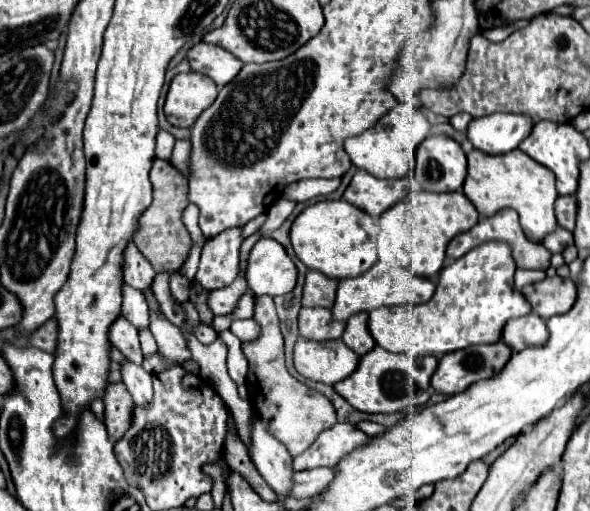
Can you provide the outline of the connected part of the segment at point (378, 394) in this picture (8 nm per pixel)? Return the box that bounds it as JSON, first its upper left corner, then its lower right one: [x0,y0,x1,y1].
[334,346,438,414]

